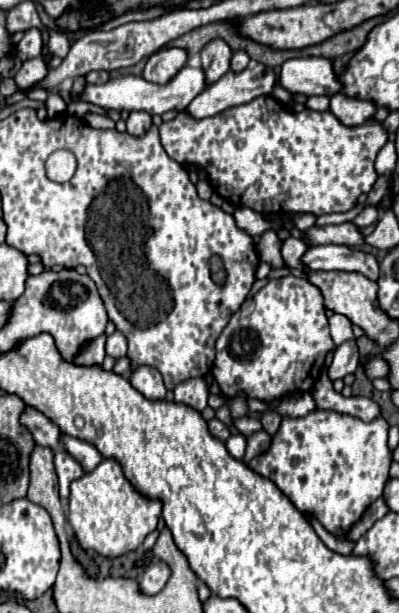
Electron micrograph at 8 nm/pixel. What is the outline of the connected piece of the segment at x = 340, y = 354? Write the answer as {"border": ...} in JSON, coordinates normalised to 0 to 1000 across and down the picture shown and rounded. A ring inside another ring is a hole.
{"border":[[[880,553],[880,556],[865,556],[855,560],[840,576],[835,576],[835,589],[820,602],[820,612],[830,622],[840,618],[860,618],[865,612],[875,608],[890,608],[900,599],[900,569],[895,569],[895,560]],[[845,592],[850,592],[850,605],[845,605]]]}

